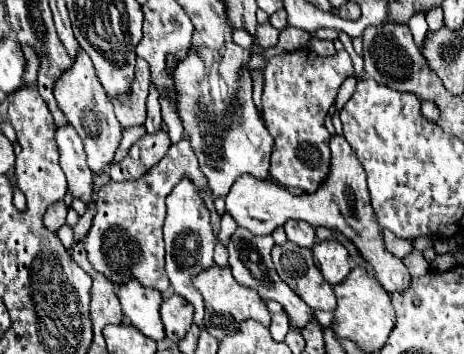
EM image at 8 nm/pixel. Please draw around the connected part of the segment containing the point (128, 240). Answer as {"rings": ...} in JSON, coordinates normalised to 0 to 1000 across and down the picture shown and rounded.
{"rings":[[[390,393],[386,404],[369,410],[360,438],[334,472],[325,472],[325,483],[313,489],[308,500],[265,517],[235,511],[213,534],[205,568],[200,636],[192,647],[192,664],[183,664],[183,709],[205,766],[226,777],[248,805],[261,805],[278,788],[295,788],[304,794],[308,811],[330,811],[351,833],[364,822],[369,799],[356,777],[356,686],[351,686],[356,556],[394,500],[412,506],[416,523],[425,528],[442,585],[455,602],[455,641],[463,681],[472,681],[476,607],[459,579],[463,556],[450,540],[450,517],[442,517],[442,500],[433,494],[425,444],[416,438],[407,398]]]}

